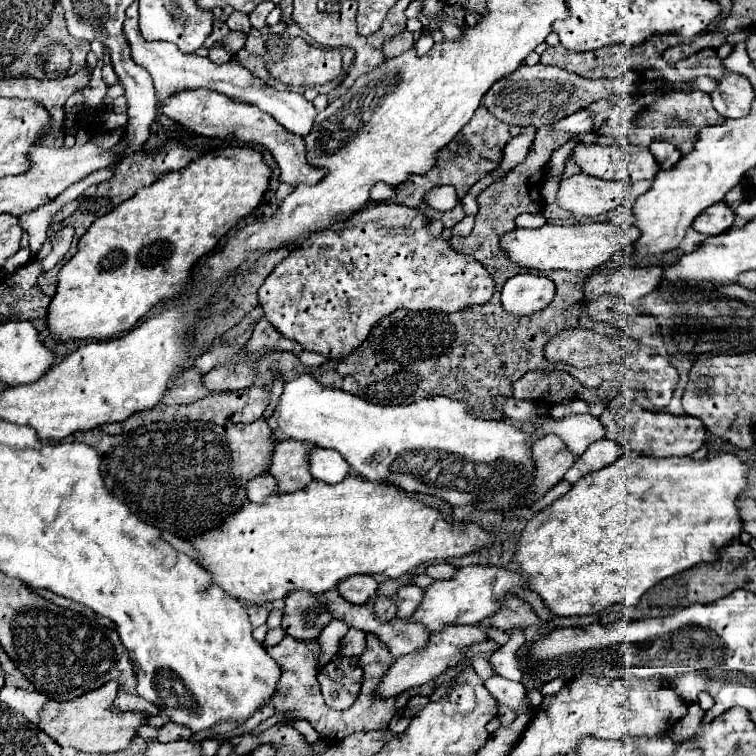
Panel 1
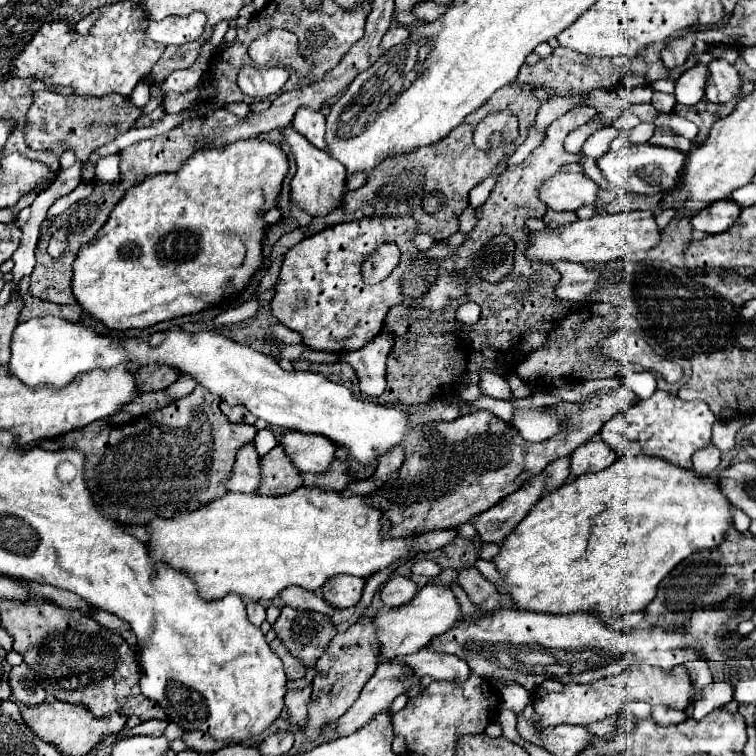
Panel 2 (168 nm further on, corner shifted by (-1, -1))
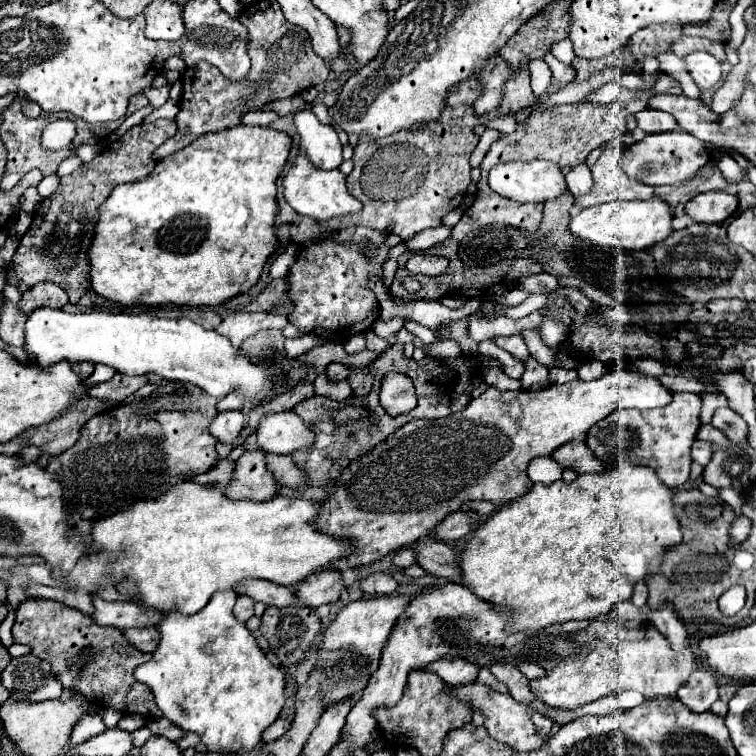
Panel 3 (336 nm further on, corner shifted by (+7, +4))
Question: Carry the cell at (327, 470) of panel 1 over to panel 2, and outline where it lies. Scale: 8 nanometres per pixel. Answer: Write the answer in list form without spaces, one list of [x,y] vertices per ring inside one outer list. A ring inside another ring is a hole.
[[[287,431],[281,437],[281,445],[301,473],[325,473],[335,461],[335,443],[327,441],[327,437]]]

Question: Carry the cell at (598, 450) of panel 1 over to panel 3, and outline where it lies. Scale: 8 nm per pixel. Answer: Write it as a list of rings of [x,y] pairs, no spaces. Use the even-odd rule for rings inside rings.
[[[571,440],[563,446],[559,446],[553,452],[553,460],[557,460],[557,464],[561,468],[571,468],[579,474],[595,474],[595,472],[605,470],[603,462],[593,456],[593,452],[587,448],[587,444],[583,440]]]

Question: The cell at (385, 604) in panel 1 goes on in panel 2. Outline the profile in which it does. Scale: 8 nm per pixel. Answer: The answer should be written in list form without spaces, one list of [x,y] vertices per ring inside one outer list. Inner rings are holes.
[[[365,615],[355,625],[351,625],[345,633],[337,633],[335,639],[329,643],[327,651],[317,661],[315,669],[317,675],[313,679],[313,693],[309,703],[309,721],[305,727],[305,737],[309,741],[319,739],[321,729],[329,723],[335,723],[351,705],[357,701],[359,691],[371,679],[371,673],[377,669],[377,653],[379,641],[373,625],[373,617]]]

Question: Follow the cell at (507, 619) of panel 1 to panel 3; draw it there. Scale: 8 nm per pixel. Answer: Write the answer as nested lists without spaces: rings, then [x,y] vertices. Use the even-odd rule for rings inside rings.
[[[421,540],[415,546],[415,552],[417,552],[417,564],[425,572],[443,576],[443,578],[453,576],[457,582],[461,582],[461,572],[457,566],[457,552],[449,544]]]

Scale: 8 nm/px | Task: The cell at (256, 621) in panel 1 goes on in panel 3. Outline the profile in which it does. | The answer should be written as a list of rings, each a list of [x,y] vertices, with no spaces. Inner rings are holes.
[[[239,596],[233,608],[233,614],[239,622],[247,622],[253,616],[253,600],[247,596]]]

